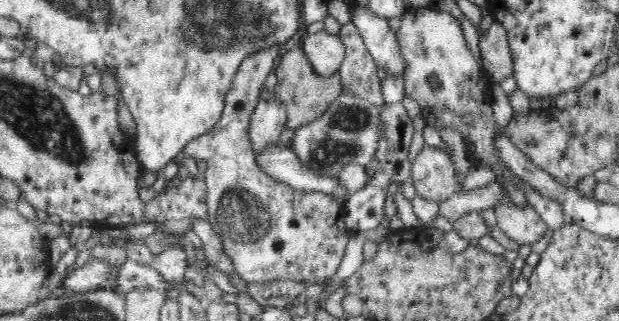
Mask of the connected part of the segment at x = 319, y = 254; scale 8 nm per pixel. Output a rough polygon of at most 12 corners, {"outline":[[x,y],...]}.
{"outline":[[282,42],[244,55],[205,159],[209,223],[248,283],[322,285],[355,234],[256,164],[248,115]]}

